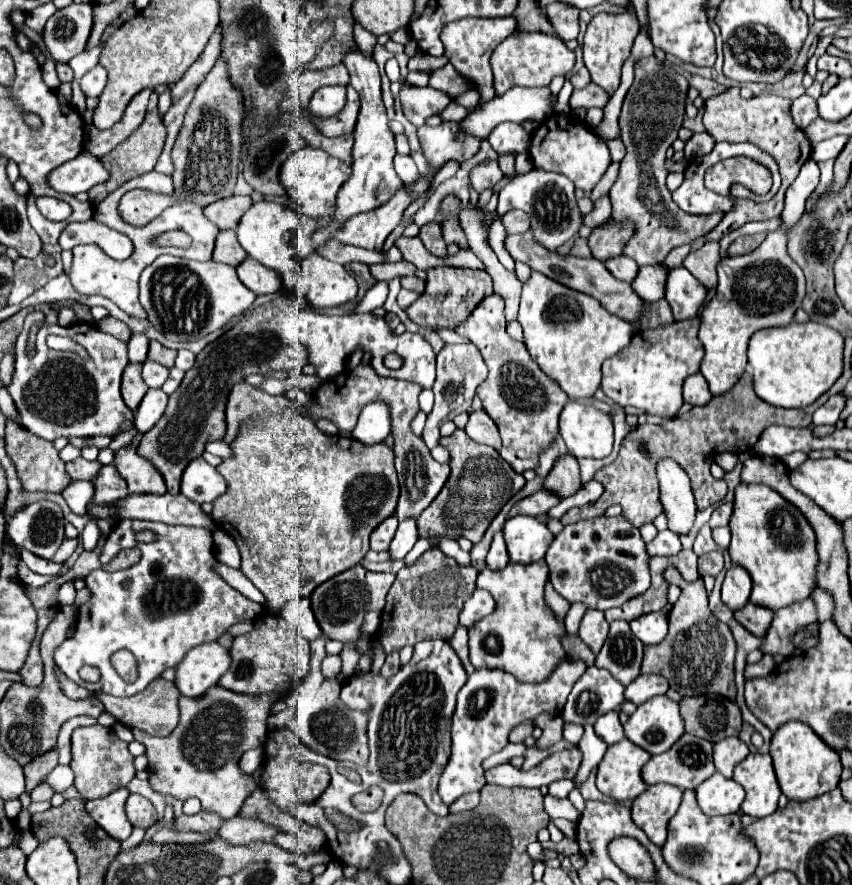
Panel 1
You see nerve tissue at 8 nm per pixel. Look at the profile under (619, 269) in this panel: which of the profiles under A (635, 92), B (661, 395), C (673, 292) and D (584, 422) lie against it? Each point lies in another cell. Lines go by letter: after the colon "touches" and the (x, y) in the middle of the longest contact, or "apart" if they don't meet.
A: touches (631, 258)
B: apart
C: apart
D: apart

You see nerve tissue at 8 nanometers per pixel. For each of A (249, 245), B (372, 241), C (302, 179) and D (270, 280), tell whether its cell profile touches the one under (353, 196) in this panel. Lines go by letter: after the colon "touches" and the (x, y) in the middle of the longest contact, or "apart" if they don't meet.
A: touches (311, 242)
B: touches (367, 211)
C: touches (340, 189)
D: apart

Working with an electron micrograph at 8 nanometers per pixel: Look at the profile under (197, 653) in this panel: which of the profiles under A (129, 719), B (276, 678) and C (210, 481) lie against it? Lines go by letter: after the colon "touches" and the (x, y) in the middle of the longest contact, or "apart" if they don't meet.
A: touches (176, 687)
B: touches (227, 668)
C: apart

